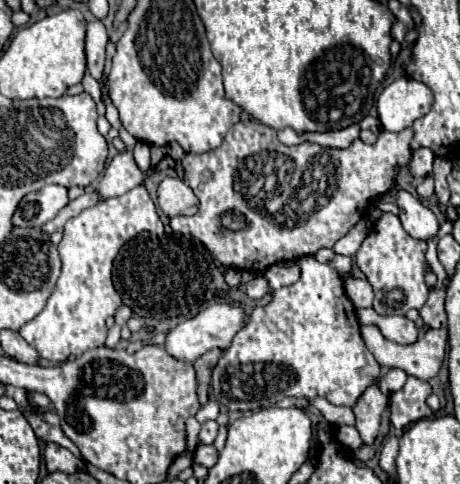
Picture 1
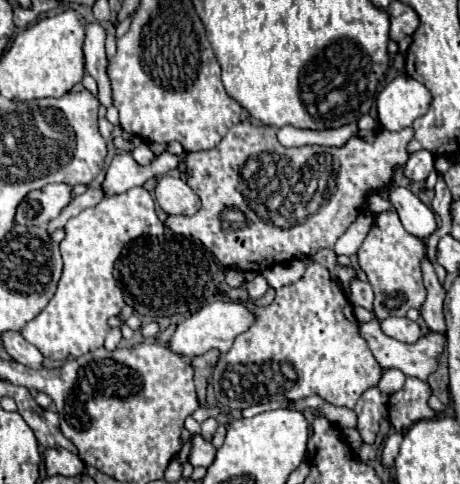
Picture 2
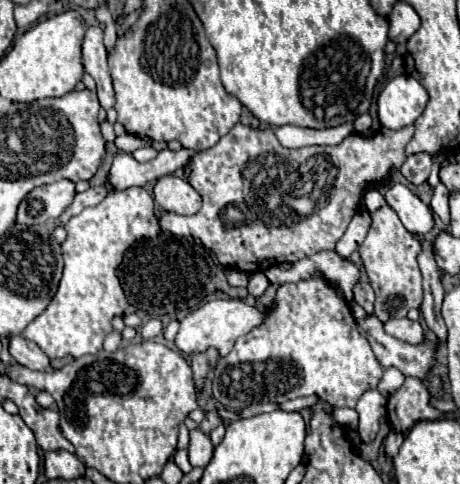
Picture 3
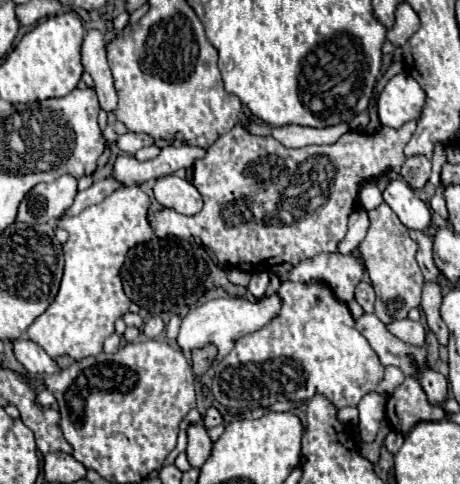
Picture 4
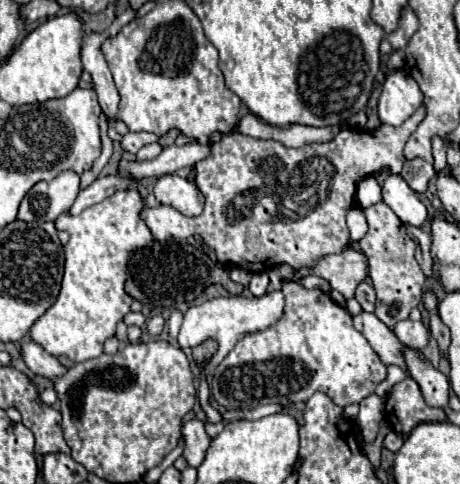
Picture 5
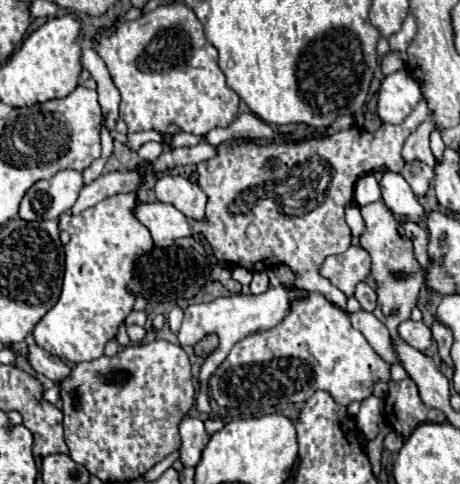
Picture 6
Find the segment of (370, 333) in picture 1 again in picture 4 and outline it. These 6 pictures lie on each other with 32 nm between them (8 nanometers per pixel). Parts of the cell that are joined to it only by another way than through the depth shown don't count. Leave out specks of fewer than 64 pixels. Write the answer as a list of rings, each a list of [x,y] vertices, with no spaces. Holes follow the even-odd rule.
[[[364,314],[362,318],[358,318],[356,328],[370,342],[382,366],[396,366],[406,376],[418,374],[418,370],[428,366],[428,360],[426,360],[428,350],[424,346],[420,348],[420,346],[404,344],[402,340],[392,336],[374,314]]]

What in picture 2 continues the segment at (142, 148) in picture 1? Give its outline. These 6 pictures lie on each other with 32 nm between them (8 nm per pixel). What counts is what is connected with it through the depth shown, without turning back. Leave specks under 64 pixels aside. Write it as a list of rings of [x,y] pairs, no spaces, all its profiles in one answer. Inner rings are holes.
[[[138,144],[138,146],[132,150],[132,156],[134,156],[134,160],[136,160],[140,166],[146,166],[146,164],[152,162],[154,152],[150,150],[148,144]]]

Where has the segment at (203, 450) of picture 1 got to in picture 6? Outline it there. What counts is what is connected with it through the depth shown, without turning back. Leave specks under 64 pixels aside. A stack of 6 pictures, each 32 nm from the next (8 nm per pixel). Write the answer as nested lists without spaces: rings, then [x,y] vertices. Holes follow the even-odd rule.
[[[184,418],[180,424],[180,436],[180,460],[184,462],[184,466],[196,466],[202,458],[202,450],[210,440],[210,436],[204,430],[204,422],[198,418]]]

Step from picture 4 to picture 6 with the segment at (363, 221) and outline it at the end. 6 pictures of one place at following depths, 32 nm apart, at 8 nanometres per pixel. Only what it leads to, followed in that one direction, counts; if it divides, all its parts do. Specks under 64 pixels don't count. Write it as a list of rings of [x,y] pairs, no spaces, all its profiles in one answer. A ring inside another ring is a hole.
[[[348,204],[348,206],[346,206],[345,220],[351,230],[352,236],[360,238],[366,226],[364,226],[364,218],[362,218],[362,214],[360,214],[360,208],[358,208],[356,204]]]

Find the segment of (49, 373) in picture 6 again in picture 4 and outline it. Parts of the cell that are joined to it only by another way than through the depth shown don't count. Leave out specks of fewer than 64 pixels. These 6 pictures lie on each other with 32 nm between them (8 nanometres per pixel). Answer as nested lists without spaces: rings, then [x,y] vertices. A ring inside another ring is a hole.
[[[26,338],[12,340],[12,352],[16,360],[30,372],[58,372],[60,370],[54,364],[54,360],[38,344],[32,344],[32,340],[26,340]]]

